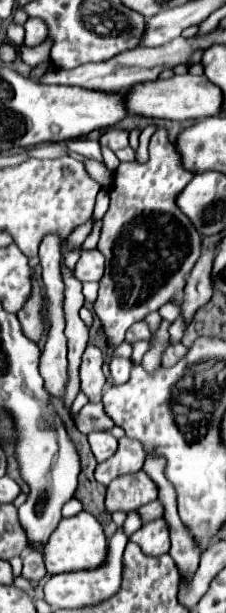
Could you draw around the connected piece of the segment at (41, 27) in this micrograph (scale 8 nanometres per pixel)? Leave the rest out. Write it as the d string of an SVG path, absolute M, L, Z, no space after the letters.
M27 19L25 23L25 45L35 47L47 39L47 27L39 19Z

